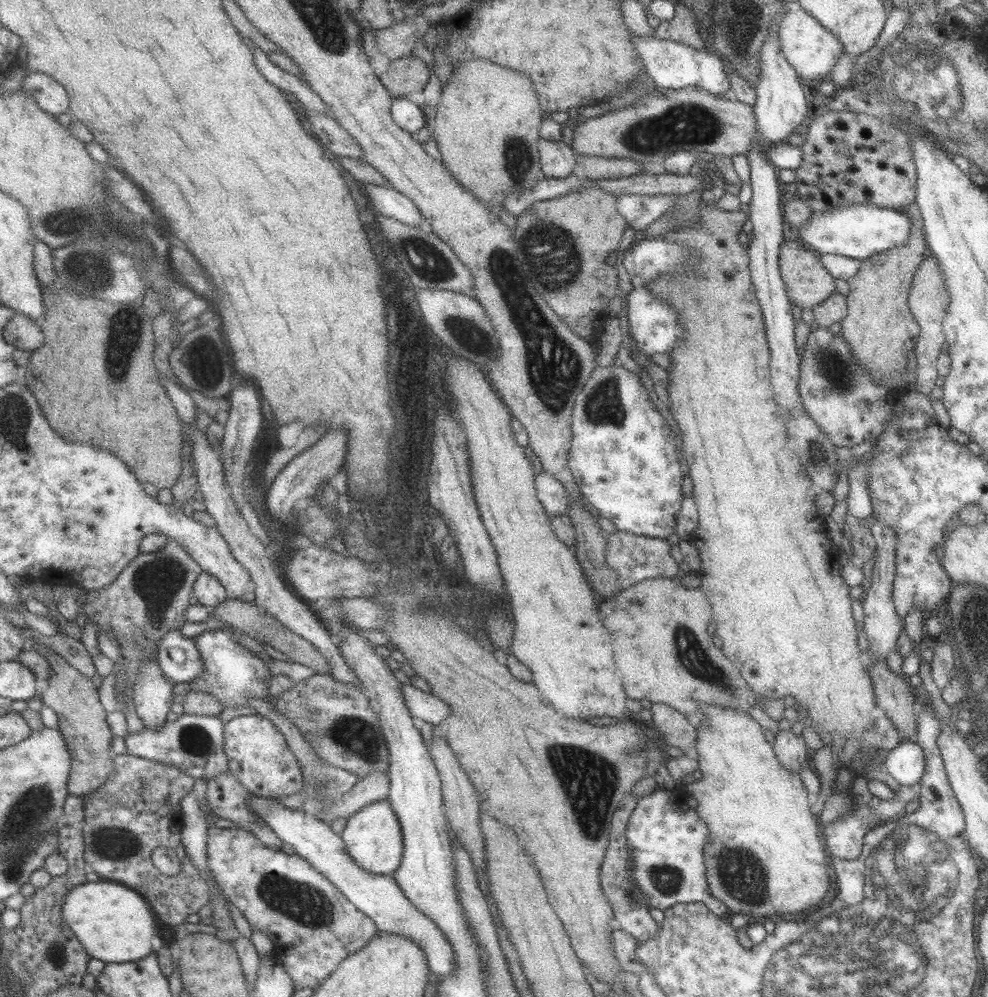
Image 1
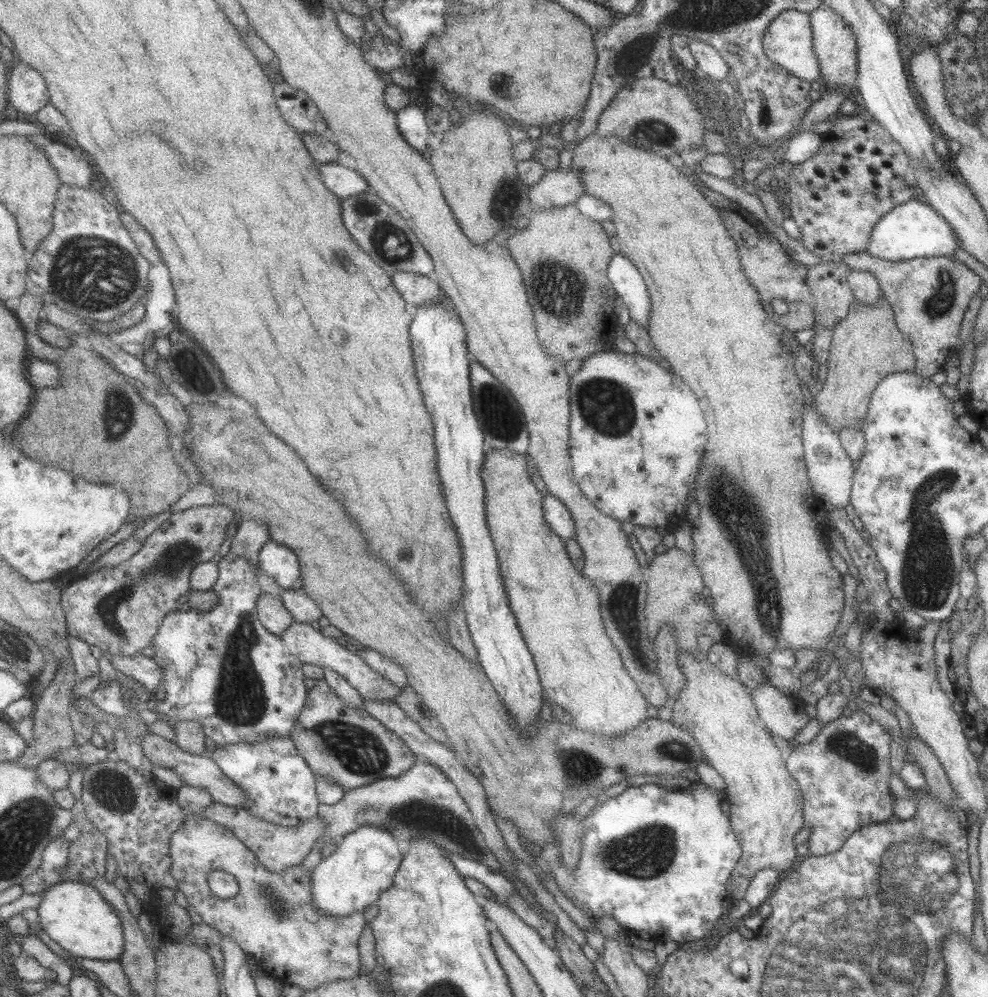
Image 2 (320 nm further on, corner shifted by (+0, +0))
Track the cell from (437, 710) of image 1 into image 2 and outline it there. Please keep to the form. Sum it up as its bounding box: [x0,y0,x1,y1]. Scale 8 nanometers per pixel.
[280,621,401,701]

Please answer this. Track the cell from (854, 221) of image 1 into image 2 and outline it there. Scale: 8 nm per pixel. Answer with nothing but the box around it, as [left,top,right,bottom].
[866,198,960,261]

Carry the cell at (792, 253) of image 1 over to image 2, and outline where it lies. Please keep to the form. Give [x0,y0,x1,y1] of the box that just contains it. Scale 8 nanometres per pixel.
[700,185,815,334]

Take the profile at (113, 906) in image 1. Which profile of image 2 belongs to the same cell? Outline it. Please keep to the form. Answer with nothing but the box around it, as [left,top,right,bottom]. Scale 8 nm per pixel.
[37,881,125,960]

